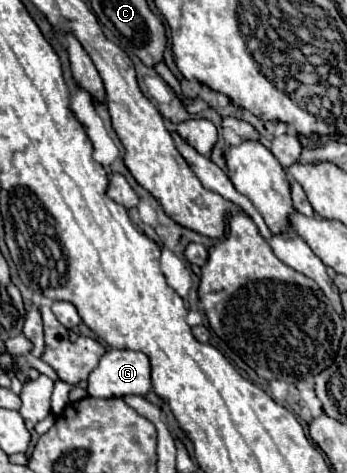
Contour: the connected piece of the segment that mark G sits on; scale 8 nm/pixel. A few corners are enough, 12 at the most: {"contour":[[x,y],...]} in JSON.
{"contour":[[110,348],[88,376],[96,398],[144,396],[144,352]]}

